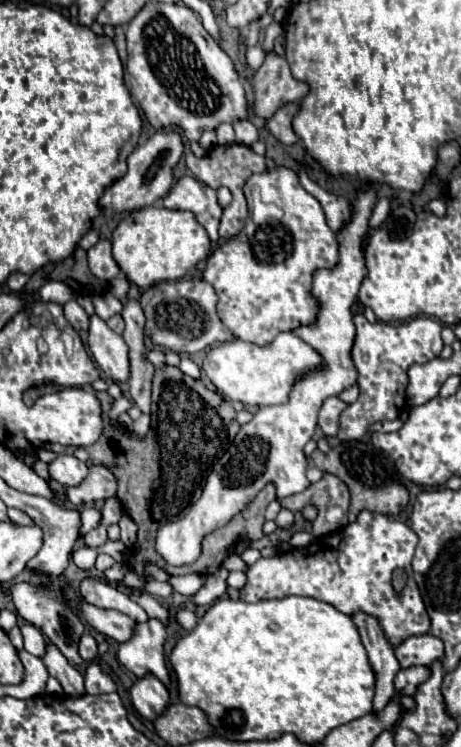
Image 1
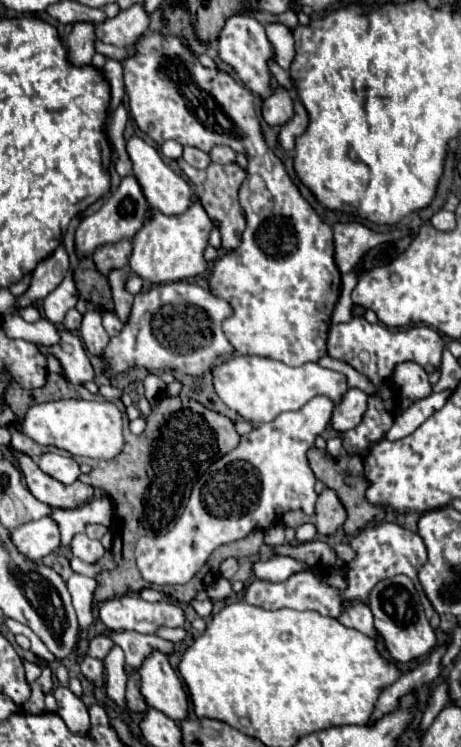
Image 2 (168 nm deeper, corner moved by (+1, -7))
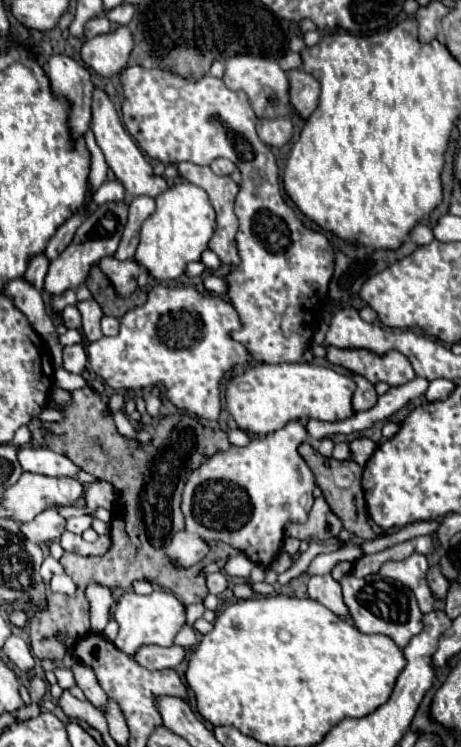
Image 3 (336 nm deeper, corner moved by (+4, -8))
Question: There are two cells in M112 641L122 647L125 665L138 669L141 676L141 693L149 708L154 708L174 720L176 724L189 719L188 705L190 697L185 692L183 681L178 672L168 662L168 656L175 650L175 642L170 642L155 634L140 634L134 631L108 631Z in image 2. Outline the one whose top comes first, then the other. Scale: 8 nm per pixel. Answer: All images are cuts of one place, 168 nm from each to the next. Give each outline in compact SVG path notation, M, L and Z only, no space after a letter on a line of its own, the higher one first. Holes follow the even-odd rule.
M108 631L112 641L122 647L125 655L125 665L139 669L152 654L161 652L167 657L175 650L175 642L170 642L155 634L140 634L134 631Z
M152 652L138 669L141 676L141 693L149 708L154 708L174 720L176 724L189 719L190 697L185 692L178 672L161 652Z

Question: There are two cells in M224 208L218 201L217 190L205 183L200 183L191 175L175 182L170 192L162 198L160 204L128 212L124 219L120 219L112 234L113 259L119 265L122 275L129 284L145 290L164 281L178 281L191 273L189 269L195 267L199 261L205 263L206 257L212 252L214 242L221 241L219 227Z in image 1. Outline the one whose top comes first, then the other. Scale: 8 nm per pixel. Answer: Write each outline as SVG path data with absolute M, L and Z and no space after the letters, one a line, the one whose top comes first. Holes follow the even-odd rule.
M191 175L185 176L175 182L160 204L166 209L193 213L195 220L209 234L209 239L221 241L218 230L224 208L219 204L217 190L209 185L200 183Z
M151 204L150 207L128 212L124 219L120 219L112 234L113 259L119 265L122 275L129 284L136 285L139 289L145 290L157 283L164 281L178 281L191 273L189 269L195 267L199 261L205 263L206 257L212 252L214 241L209 239L205 228L195 220L193 213L166 209L161 204Z

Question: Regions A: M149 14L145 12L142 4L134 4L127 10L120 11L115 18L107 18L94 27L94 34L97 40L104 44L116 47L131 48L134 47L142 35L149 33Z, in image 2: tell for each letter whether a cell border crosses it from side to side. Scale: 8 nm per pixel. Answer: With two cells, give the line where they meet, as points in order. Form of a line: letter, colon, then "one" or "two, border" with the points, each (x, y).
A: one

